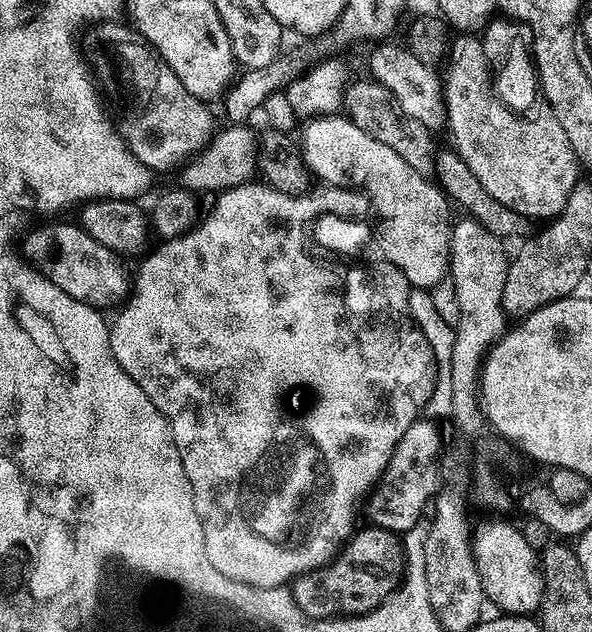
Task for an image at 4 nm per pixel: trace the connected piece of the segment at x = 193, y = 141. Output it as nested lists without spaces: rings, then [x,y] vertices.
[[[117,18],[99,20],[84,29],[85,37],[80,37],[79,40],[83,59],[91,69],[92,79],[100,95],[107,101],[111,119],[129,153],[154,173],[160,174],[173,167],[176,169],[213,139],[215,127],[213,128],[213,116],[209,113],[210,105],[195,98],[195,94],[191,94],[191,90],[187,90],[187,86],[183,86],[183,82],[175,78],[171,66],[167,66],[167,62],[157,55],[157,49],[152,44],[145,43],[144,39],[138,38],[136,28],[128,23],[120,24],[119,21]]]

